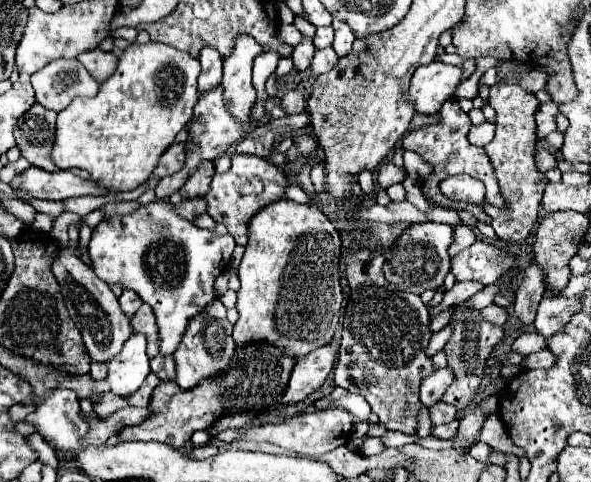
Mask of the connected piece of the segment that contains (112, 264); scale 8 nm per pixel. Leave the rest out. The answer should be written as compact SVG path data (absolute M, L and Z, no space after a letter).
M155 202L131 216L115 216L115 220L103 220L91 236L89 254L95 274L107 284L119 284L133 290L143 302L147 302L159 324L161 348L159 354L173 354L187 322L213 294L213 282L229 266L235 240L231 234L217 234L197 228L179 220L167 204Z

